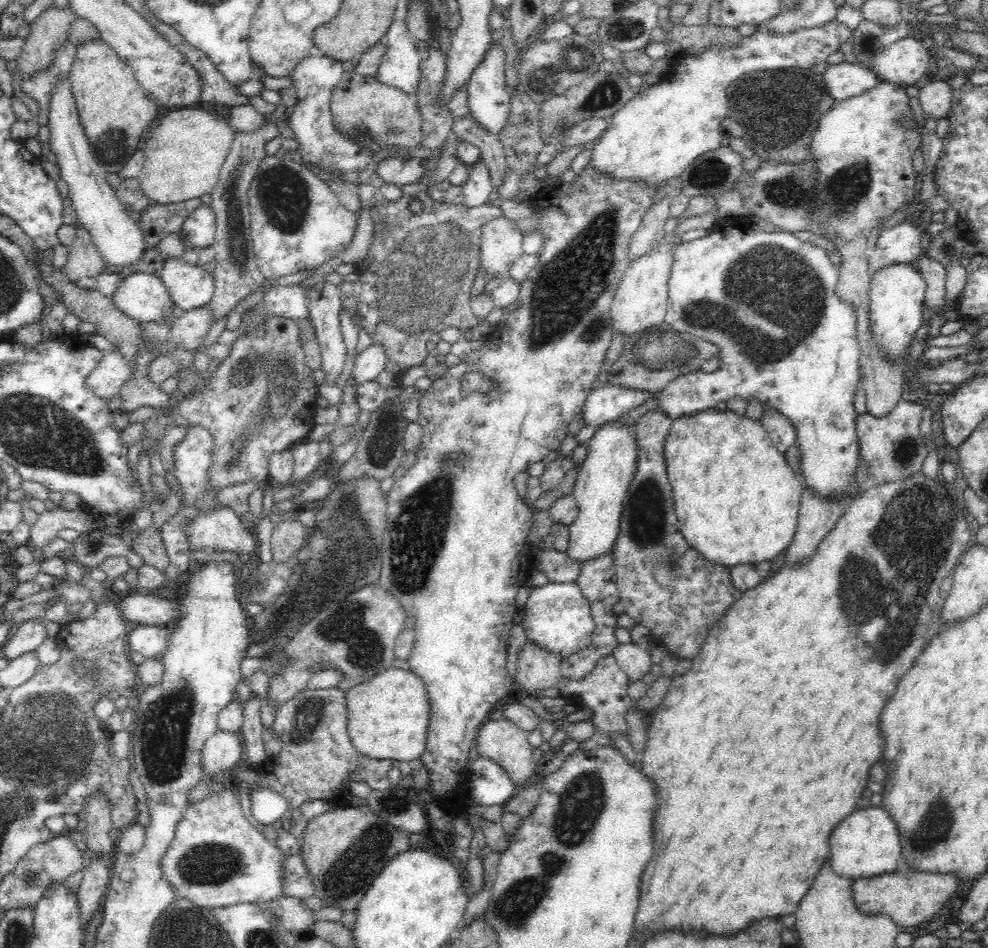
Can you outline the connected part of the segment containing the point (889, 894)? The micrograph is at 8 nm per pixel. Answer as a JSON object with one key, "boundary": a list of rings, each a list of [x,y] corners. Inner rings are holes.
{"boundary":[[[907,865],[896,868],[894,872],[884,872],[878,876],[870,876],[868,878],[858,878],[852,883],[852,891],[854,892],[854,901],[860,912],[883,912],[892,917],[892,920],[900,927],[907,929],[920,923],[930,920],[932,915],[939,912],[960,886],[961,880],[955,871],[944,872],[928,872],[927,870],[916,870]]]}

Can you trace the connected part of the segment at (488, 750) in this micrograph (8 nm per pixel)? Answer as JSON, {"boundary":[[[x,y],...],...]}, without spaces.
{"boundary":[[[508,717],[499,720],[488,718],[480,726],[475,738],[478,757],[488,758],[500,765],[512,779],[516,790],[525,787],[535,777],[536,767],[532,759],[532,748],[527,739],[527,733],[519,726],[516,726]]]}

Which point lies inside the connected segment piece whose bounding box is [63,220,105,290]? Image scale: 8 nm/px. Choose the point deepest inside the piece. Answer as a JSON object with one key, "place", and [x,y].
{"place":[84,264]}

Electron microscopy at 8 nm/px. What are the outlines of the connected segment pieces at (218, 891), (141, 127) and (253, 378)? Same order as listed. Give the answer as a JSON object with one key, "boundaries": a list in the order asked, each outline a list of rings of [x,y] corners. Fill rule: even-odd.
{"boundaries":[[[[226,783],[216,788],[214,794],[206,795],[203,799],[190,804],[187,808],[187,811],[182,815],[180,822],[176,825],[175,839],[172,841],[171,846],[168,847],[168,850],[164,853],[163,859],[161,860],[163,875],[170,884],[173,884],[176,899],[185,897],[192,900],[192,902],[196,904],[196,907],[213,910],[214,908],[233,906],[234,904],[239,903],[253,903],[264,907],[270,901],[280,900],[280,898],[285,895],[283,894],[283,862],[288,854],[282,852],[280,848],[276,846],[276,843],[268,840],[263,833],[259,831],[256,824],[245,817],[241,808],[242,805],[240,804],[236,792],[234,792],[234,790],[230,788],[230,785]]],[[[101,38],[82,42],[68,74],[70,91],[85,136],[94,157],[107,173],[118,173],[130,156],[133,156],[146,137],[146,126],[156,118],[156,101],[152,102],[140,86],[132,67]]],[[[253,309],[241,314],[238,328],[243,329],[235,339],[228,356],[216,367],[209,378],[209,387],[197,393],[190,393],[176,400],[173,409],[184,416],[189,425],[206,428],[212,435],[212,464],[209,470],[209,486],[224,488],[249,480],[261,485],[268,482],[269,458],[274,452],[288,449],[292,442],[305,440],[315,426],[315,403],[319,396],[313,372],[306,364],[304,349],[301,345],[301,332],[298,320],[287,316],[264,314],[262,324],[258,324],[253,316]],[[256,330],[262,330],[264,335],[258,337]]]]}

